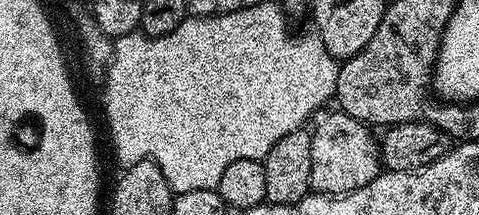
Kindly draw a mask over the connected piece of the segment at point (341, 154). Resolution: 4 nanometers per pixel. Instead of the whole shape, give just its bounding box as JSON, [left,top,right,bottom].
[309,111,383,194]

